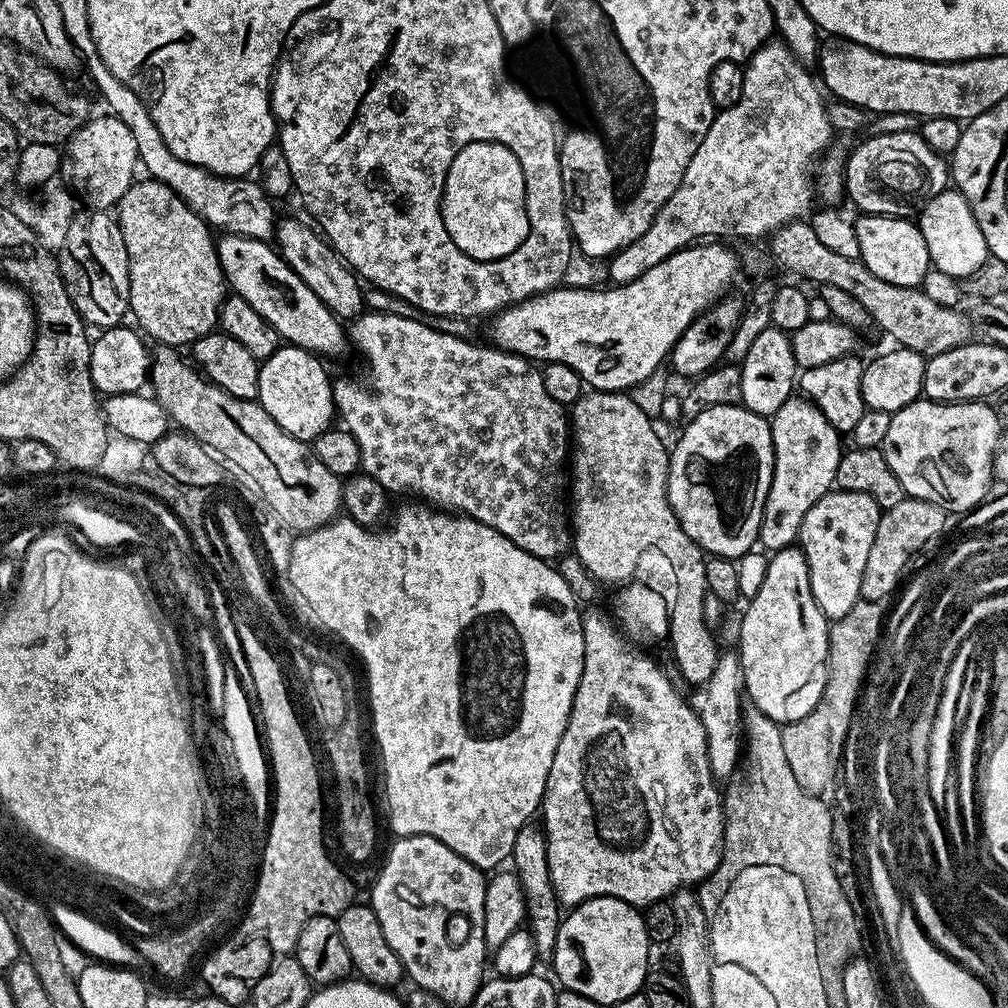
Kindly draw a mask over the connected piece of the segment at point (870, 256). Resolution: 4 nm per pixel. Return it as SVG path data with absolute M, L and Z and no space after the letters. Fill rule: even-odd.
M861 215L855 221L860 247L860 261L870 270L870 274L878 274L894 286L919 288L923 285L924 276L930 269L926 238L922 234L919 223L903 216L869 216Z

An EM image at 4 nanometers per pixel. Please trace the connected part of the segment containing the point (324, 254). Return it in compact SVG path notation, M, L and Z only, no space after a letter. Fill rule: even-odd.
M284 220L275 225L274 240L279 254L292 267L294 274L298 274L298 278L302 278L302 282L306 282L314 294L318 294L321 302L337 318L344 322L351 321L366 308L361 281L327 239L311 223L308 224L303 224L300 220Z

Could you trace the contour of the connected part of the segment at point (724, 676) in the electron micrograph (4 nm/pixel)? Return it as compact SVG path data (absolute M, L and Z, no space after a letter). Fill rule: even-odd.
M721 651L717 655L714 674L704 685L701 704L698 704L700 721L706 730L707 754L710 756L712 775L718 779L728 777L736 768L742 756L744 740L743 727L743 668L737 651Z

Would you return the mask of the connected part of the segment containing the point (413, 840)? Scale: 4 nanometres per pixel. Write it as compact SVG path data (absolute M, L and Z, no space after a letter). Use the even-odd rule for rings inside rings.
M406 836L395 841L397 844L388 852L388 857L384 860L384 865L379 865L376 882L372 885L373 892L372 909L374 914L378 914L378 922L382 926L382 934L386 934L386 942L390 942L390 950L394 950L394 954L398 954L398 958L402 962L407 979L418 988L425 988L434 994L438 994L438 998L444 1000L445 1005L460 1004L467 1006L472 999L476 997L482 981L485 979L484 964L486 968L486 945L484 943L484 899L486 898L486 876L481 869L476 868L470 862L466 862L466 858L462 858L458 854L454 854L454 850L450 850L450 846L446 846L442 842L438 842L429 836Z

